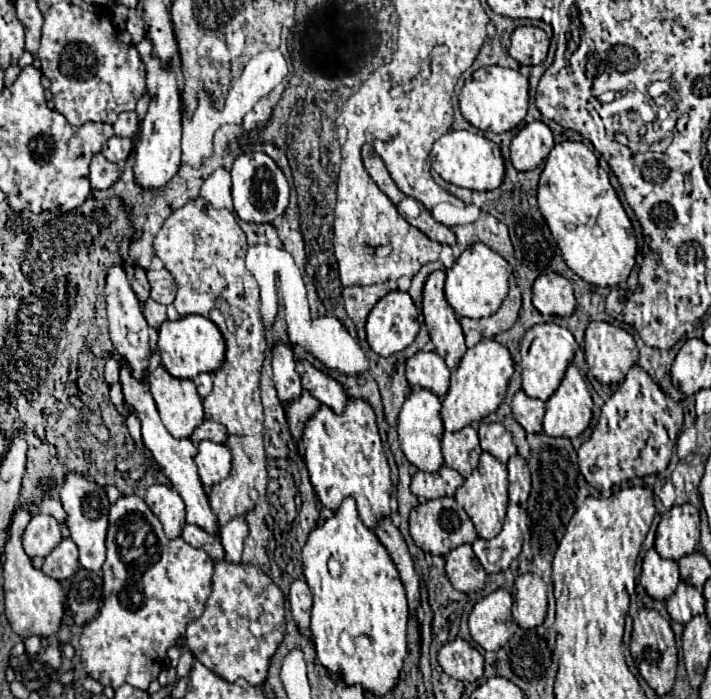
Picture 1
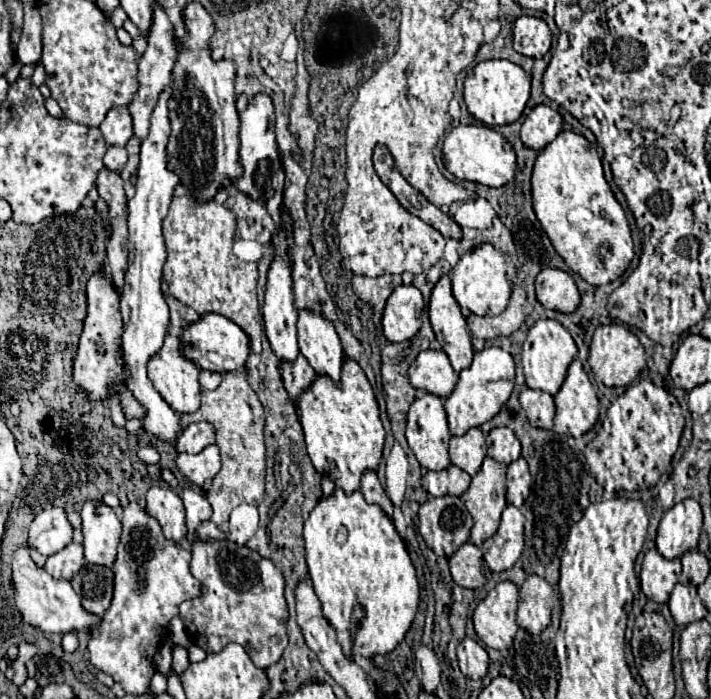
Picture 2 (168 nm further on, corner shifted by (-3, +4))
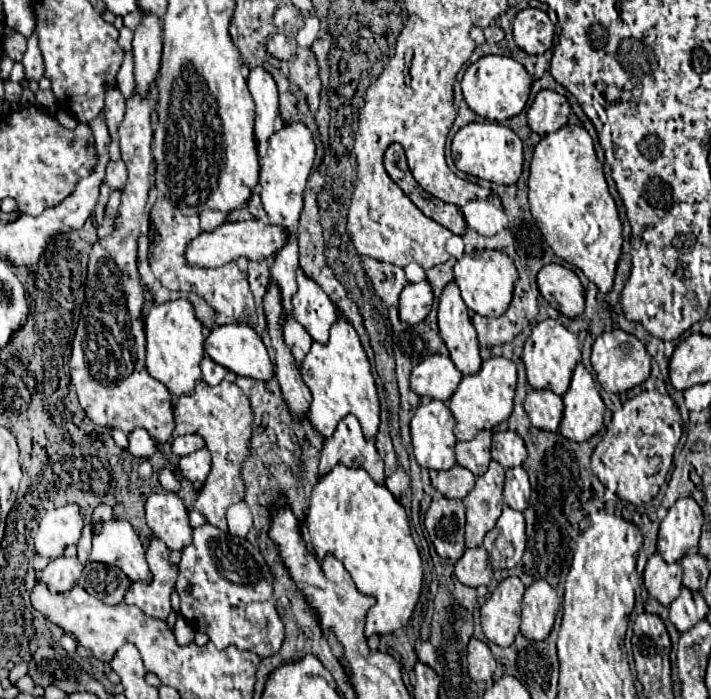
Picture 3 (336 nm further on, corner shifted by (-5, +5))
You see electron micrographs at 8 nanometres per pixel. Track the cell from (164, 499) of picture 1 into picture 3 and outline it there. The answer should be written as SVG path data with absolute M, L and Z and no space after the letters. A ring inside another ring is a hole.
M156 492L148 496L146 524L170 550L184 550L184 546L192 542L188 512L174 492Z

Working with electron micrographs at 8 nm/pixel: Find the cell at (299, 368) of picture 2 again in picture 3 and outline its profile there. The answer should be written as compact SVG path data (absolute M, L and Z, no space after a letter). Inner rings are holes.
M288 318L288 322L284 322L284 340L290 346L296 362L300 364L304 360L306 352L310 350L310 344L312 344L310 334L294 318Z

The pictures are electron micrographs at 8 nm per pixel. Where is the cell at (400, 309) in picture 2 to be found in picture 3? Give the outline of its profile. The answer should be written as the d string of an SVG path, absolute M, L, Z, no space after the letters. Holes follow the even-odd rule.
M428 280L418 284L408 284L400 294L400 318L406 324L422 322L432 310L434 294Z

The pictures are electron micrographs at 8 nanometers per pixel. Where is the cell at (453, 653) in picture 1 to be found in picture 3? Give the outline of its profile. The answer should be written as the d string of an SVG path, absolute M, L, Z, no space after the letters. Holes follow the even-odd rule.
M472 638L468 644L468 674L474 682L490 682L492 674L496 670L496 660L490 652L490 648Z

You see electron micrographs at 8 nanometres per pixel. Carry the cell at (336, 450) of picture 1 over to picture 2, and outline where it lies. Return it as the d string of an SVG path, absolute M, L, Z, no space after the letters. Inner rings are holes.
M346 359L342 365L342 385L334 387L330 377L316 377L316 381L300 395L298 409L300 409L300 423L306 435L306 449L308 457L312 459L316 471L320 475L330 475L336 487L342 487L344 493L360 489L360 477L364 471L378 471L378 465L382 461L382 449L384 449L384 425L380 421L380 411L376 403L376 395L372 385L368 383L364 371L356 361Z

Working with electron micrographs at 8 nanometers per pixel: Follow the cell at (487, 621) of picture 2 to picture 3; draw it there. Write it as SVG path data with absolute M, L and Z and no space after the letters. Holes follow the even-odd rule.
M510 576L498 584L488 602L480 608L480 622L486 638L498 646L510 646L520 632L520 604L526 586Z

